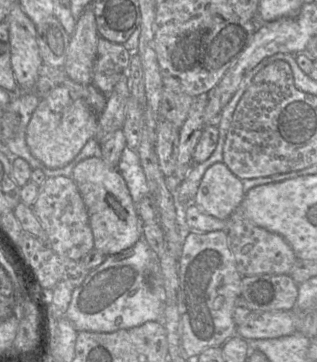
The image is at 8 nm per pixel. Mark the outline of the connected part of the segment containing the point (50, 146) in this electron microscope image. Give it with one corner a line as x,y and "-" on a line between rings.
59,85
41,98
26,128
26,142
31,154
48,168
62,168
69,164
90,138
95,138
97,115
87,102

